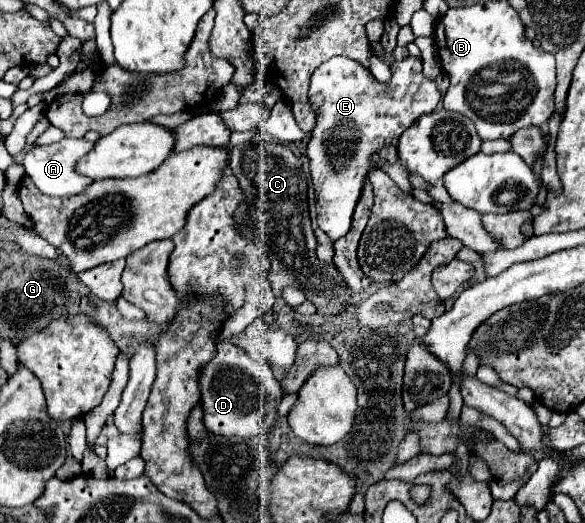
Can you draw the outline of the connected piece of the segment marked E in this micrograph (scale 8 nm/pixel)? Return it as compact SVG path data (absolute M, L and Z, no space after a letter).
M341 56L323 62L313 72L309 102L317 114L317 122L307 144L307 158L317 200L317 224L331 240L349 232L353 210L371 170L371 156L379 154L383 146L397 146L399 136L419 116L431 114L439 100L441 92L435 80L423 74L421 58L417 56L393 62L387 82L379 82L369 68Z

